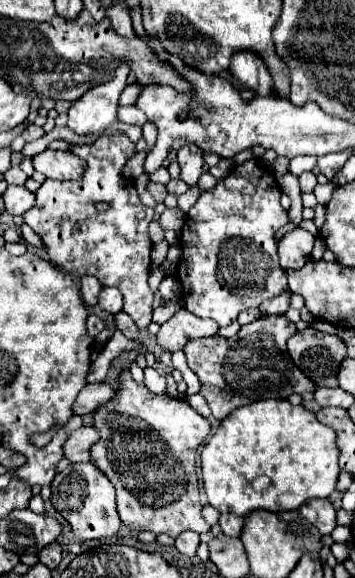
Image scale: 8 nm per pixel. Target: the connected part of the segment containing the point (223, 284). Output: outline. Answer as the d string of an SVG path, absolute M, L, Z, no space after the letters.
M252 157L242 165L236 165L228 177L220 179L210 191L200 193L196 205L188 211L180 233L182 259L178 267L178 279L182 283L182 303L188 311L198 317L210 317L220 327L230 325L238 319L244 309L260 307L266 299L278 297L288 291L286 271L278 265L278 243L276 231L288 223L288 213L280 205L280 187L272 171L258 159Z

